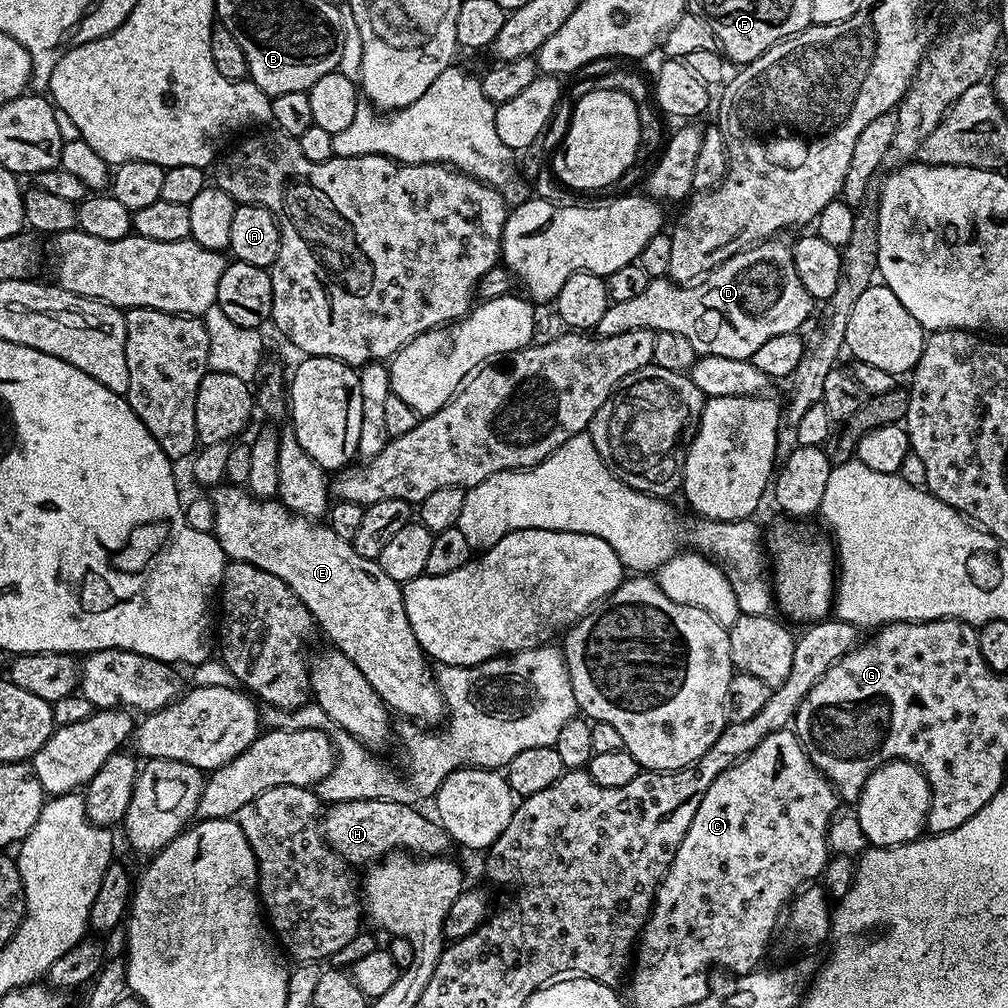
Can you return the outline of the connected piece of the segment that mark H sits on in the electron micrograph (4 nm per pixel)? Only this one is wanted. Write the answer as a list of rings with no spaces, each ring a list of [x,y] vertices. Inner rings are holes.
[[[347,800],[331,805],[322,816],[322,835],[328,844],[341,858],[348,861],[349,865],[371,865],[379,862],[385,856],[399,850],[404,854],[411,854],[417,858],[440,858],[450,847],[448,831],[442,827],[431,815],[423,816],[419,807],[394,802],[393,800]]]

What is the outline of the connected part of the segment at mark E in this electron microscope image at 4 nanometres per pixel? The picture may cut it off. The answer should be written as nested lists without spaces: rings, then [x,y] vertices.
[[[216,486],[211,489],[210,499],[214,508],[214,535],[229,561],[246,562],[258,566],[258,570],[266,570],[266,574],[274,574],[274,578],[282,578],[282,582],[286,582],[286,586],[290,586],[304,603],[306,610],[310,610],[315,627],[328,635],[327,643],[346,654],[346,658],[366,674],[366,682],[374,686],[393,713],[401,712],[417,720],[420,726],[436,724],[440,719],[441,723],[445,719],[444,699],[433,669],[428,669],[429,657],[420,649],[410,618],[406,618],[401,581],[390,578],[390,574],[382,570],[379,560],[362,558],[352,541],[338,538],[327,523],[313,523],[309,517],[291,512],[279,499],[254,496],[247,487]]]

